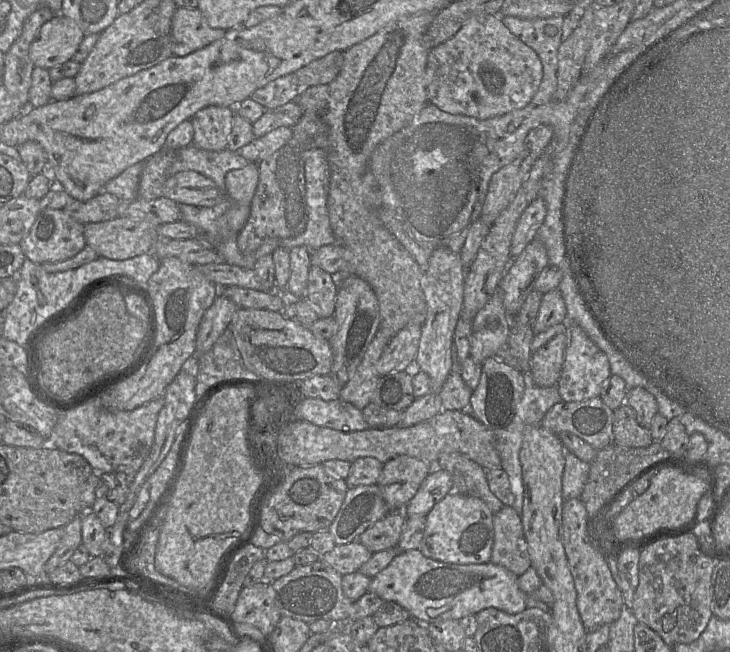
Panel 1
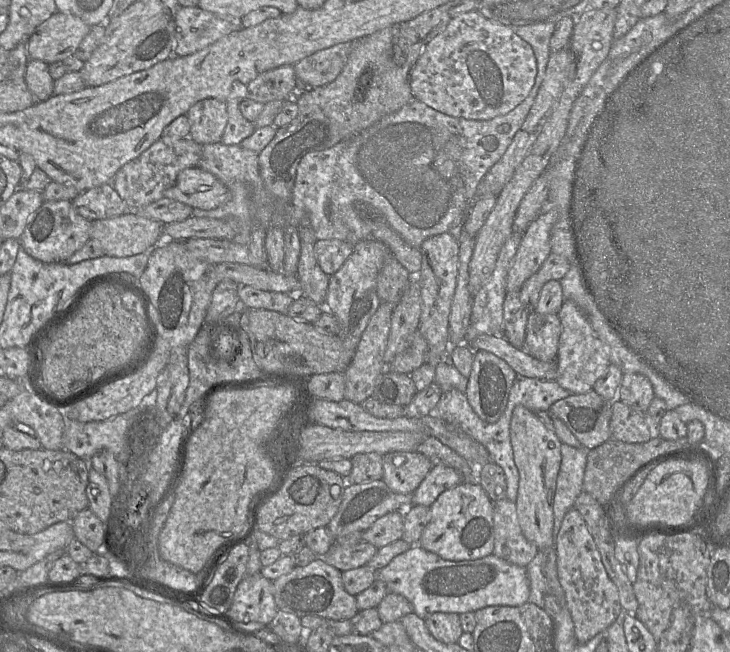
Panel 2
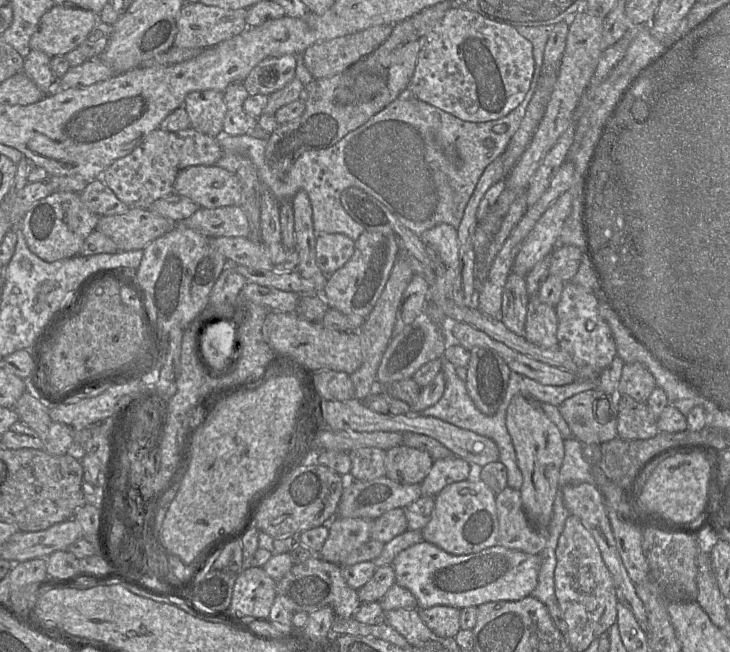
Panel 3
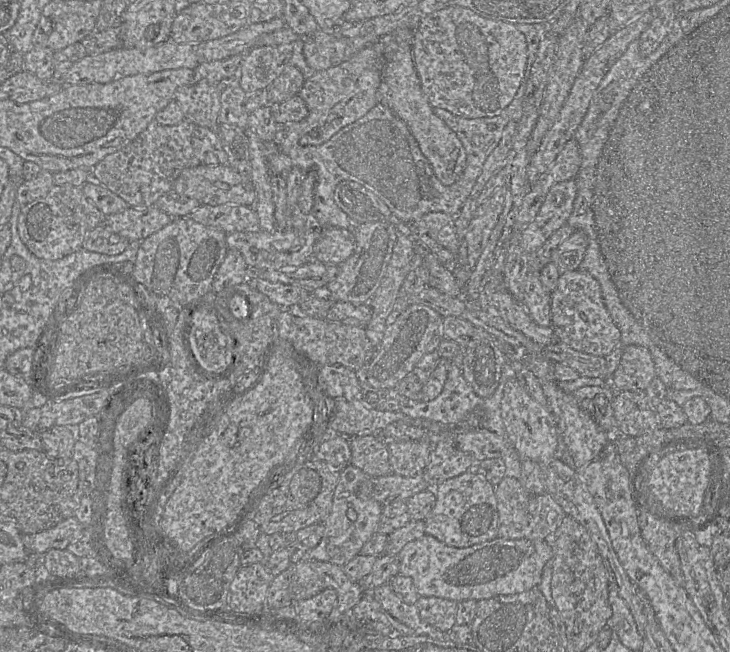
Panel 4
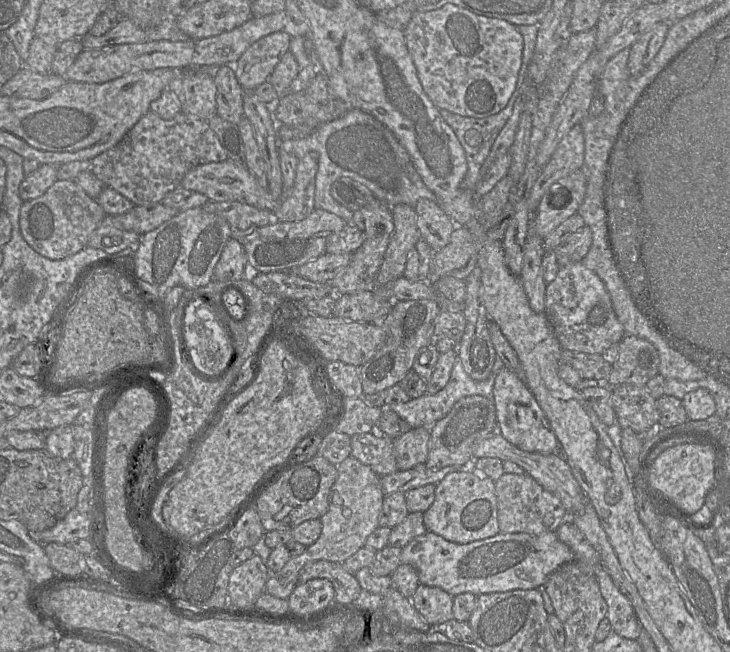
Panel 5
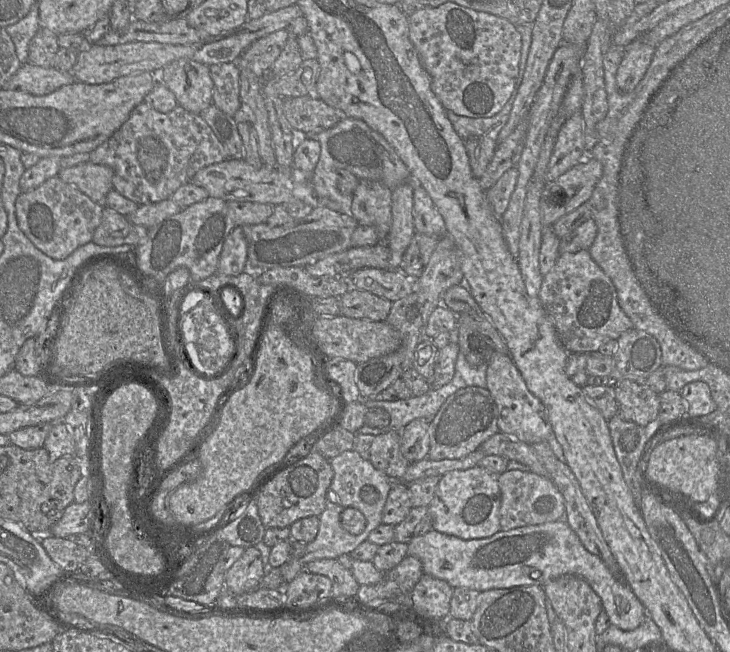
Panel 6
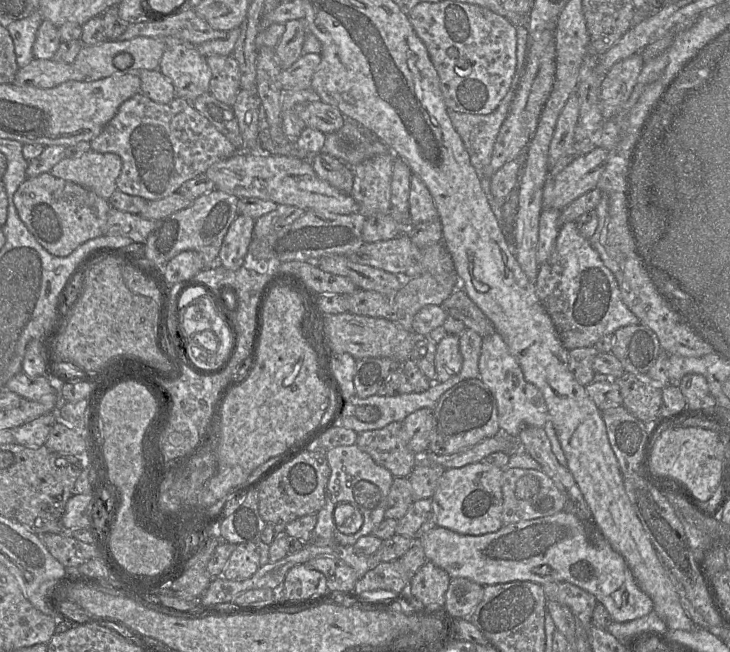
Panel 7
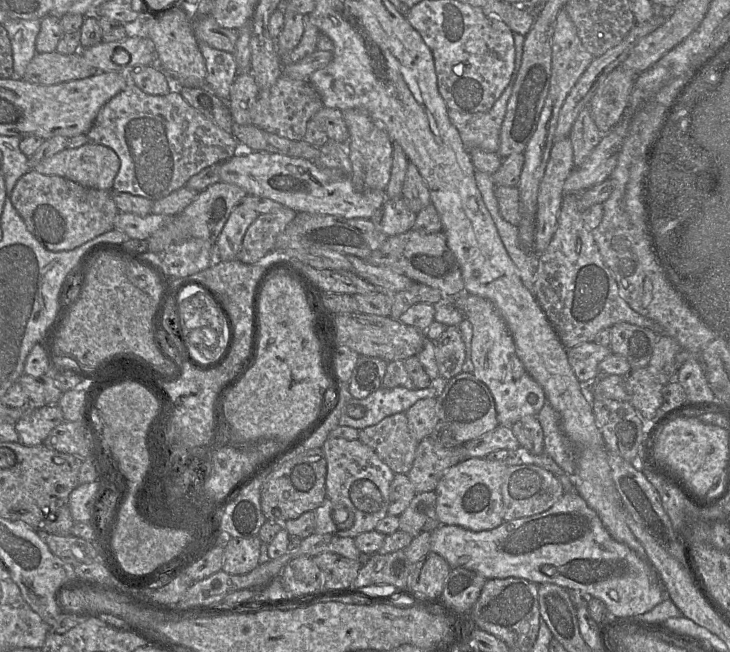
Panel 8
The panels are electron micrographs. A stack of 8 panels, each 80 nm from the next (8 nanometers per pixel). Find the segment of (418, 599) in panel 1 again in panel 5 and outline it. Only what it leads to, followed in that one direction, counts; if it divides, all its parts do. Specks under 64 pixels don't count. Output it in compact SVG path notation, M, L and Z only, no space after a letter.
M427 531L402 548L400 564L413 566L420 584L439 587L452 596L467 592L478 596L537 588L544 585L554 571L573 558L571 549L553 531L539 535L523 532L499 533L467 544L454 543Z

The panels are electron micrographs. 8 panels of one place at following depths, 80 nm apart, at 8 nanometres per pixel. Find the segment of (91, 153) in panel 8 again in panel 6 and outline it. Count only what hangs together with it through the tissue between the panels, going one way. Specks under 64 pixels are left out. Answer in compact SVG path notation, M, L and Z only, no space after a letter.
M90 161L61 169L58 177L65 183L78 188L93 202L105 206L106 196L113 189L112 168Z

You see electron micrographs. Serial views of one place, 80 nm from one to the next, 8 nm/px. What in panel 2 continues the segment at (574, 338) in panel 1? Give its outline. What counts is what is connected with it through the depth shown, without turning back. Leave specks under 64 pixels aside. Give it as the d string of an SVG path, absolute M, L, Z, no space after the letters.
M564 300L558 313L561 322L559 348L555 364L558 384L571 395L585 394L594 388L596 381L603 376L609 365L609 350L593 330L582 310L570 300Z

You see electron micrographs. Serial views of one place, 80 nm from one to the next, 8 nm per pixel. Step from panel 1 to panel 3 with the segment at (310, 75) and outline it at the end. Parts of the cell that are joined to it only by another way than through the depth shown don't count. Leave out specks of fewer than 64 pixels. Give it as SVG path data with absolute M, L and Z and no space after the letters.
M372 26L353 34L315 43L303 52L304 64L314 79L339 74L382 44L393 27Z

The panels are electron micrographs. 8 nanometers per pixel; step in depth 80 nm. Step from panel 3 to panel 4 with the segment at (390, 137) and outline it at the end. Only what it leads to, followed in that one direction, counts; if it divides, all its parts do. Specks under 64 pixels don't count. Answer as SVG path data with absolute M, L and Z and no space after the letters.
M514 24L526 37L527 65L514 100L499 115L469 119L443 108L432 107L435 115L457 135L466 151L466 167L454 184L446 186L439 181L406 123L382 104L377 104L366 115L343 127L321 145L299 146L286 154L278 149L274 141L265 142L264 156L270 176L277 174L286 179L293 167L299 167L305 172L316 170L317 182L311 217L322 228L345 228L355 235L359 223L351 219L334 201L334 190L343 180L358 182L373 192L402 223L413 225L430 212L443 212L456 217L480 176L487 157L499 144L504 129L517 112L522 112L523 97L531 78L533 63L541 41L550 31L550 24Z

